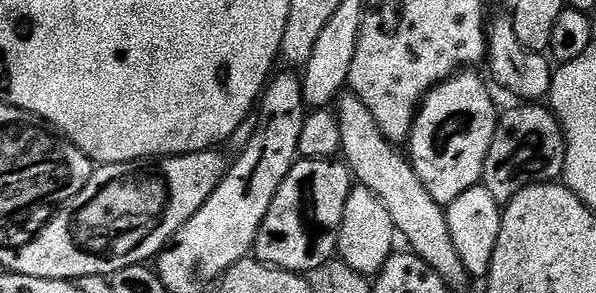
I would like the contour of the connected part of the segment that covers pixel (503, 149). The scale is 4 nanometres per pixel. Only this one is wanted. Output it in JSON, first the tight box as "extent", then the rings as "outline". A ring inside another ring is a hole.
{"extent":[482,103,565,207],"outline":[[[519,103],[513,110],[499,114],[494,139],[486,155],[482,184],[503,207],[526,187],[559,182],[565,159],[564,133],[551,108],[540,103]]]}

